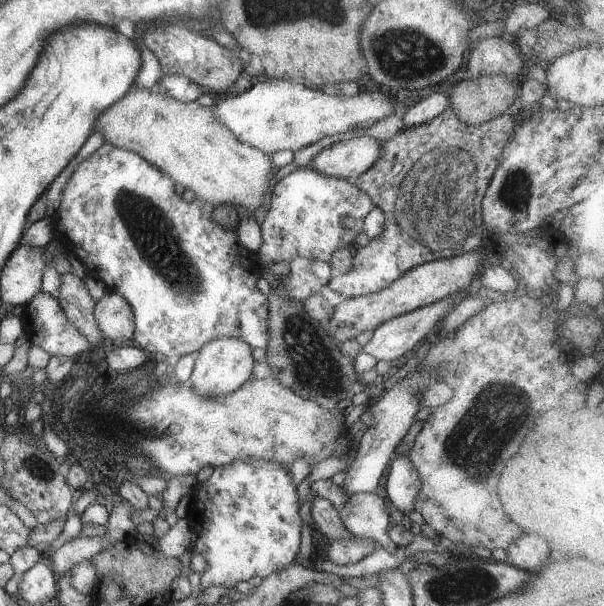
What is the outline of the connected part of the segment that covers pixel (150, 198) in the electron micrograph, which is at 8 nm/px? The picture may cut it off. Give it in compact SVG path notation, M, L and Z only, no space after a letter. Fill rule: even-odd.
M104 142L103 146L90 154L79 166L76 167L70 179L62 191L60 209L67 212L69 216L69 226L59 226L57 236L73 238L77 244L59 244L61 249L69 255L75 255L85 264L88 276L93 276L97 280L105 283L107 291L121 294L131 305L135 319L135 334L132 343L143 350L149 350L151 356L159 352L163 356L175 362L182 356L194 353L197 354L200 348L217 337L229 337L244 340L252 349L266 348L268 333L268 296L257 289L256 282L262 276L263 263L260 261L257 252L245 248L239 240L238 232L235 229L225 229L213 219L214 206L209 201L195 197L192 202L185 201L183 197L175 193L175 182L156 166L141 158L139 154L113 146Z

